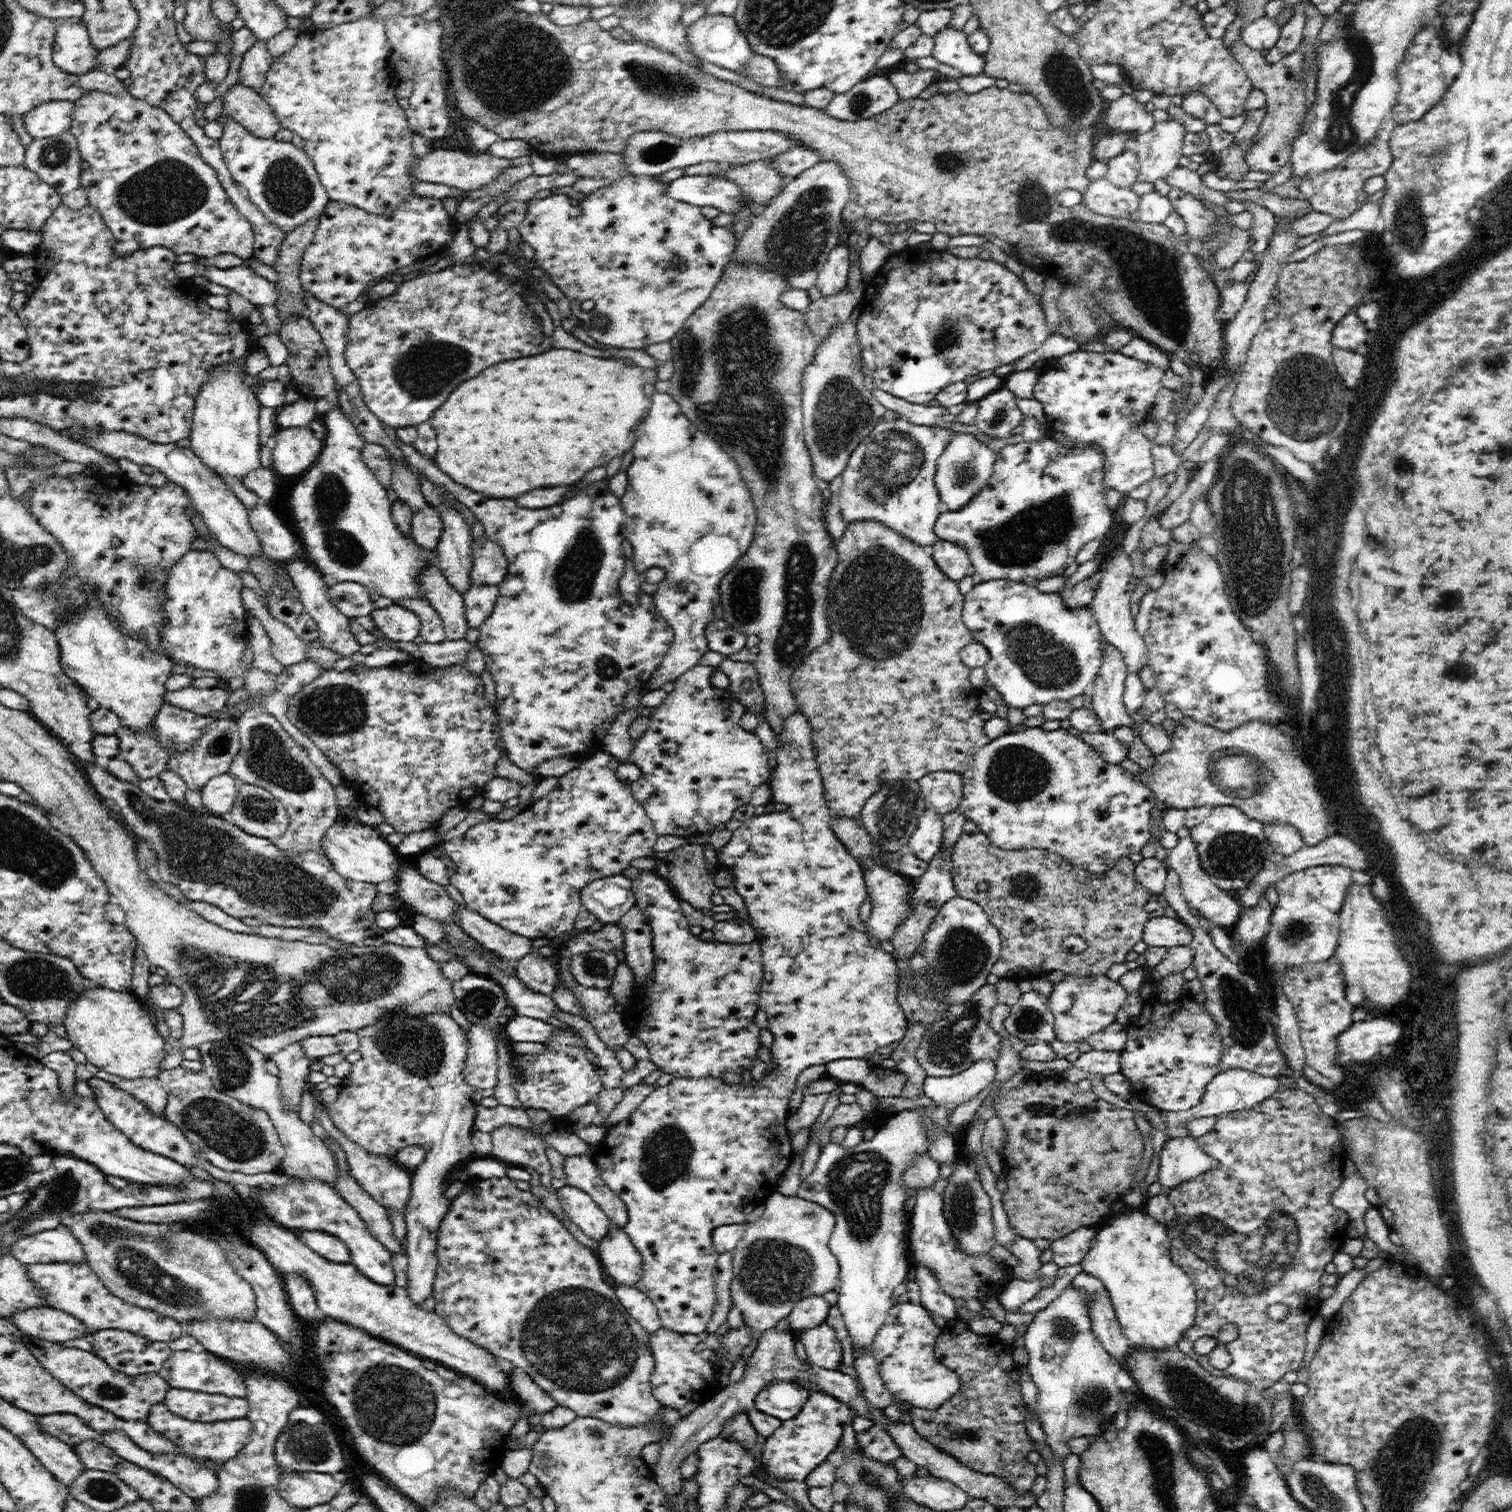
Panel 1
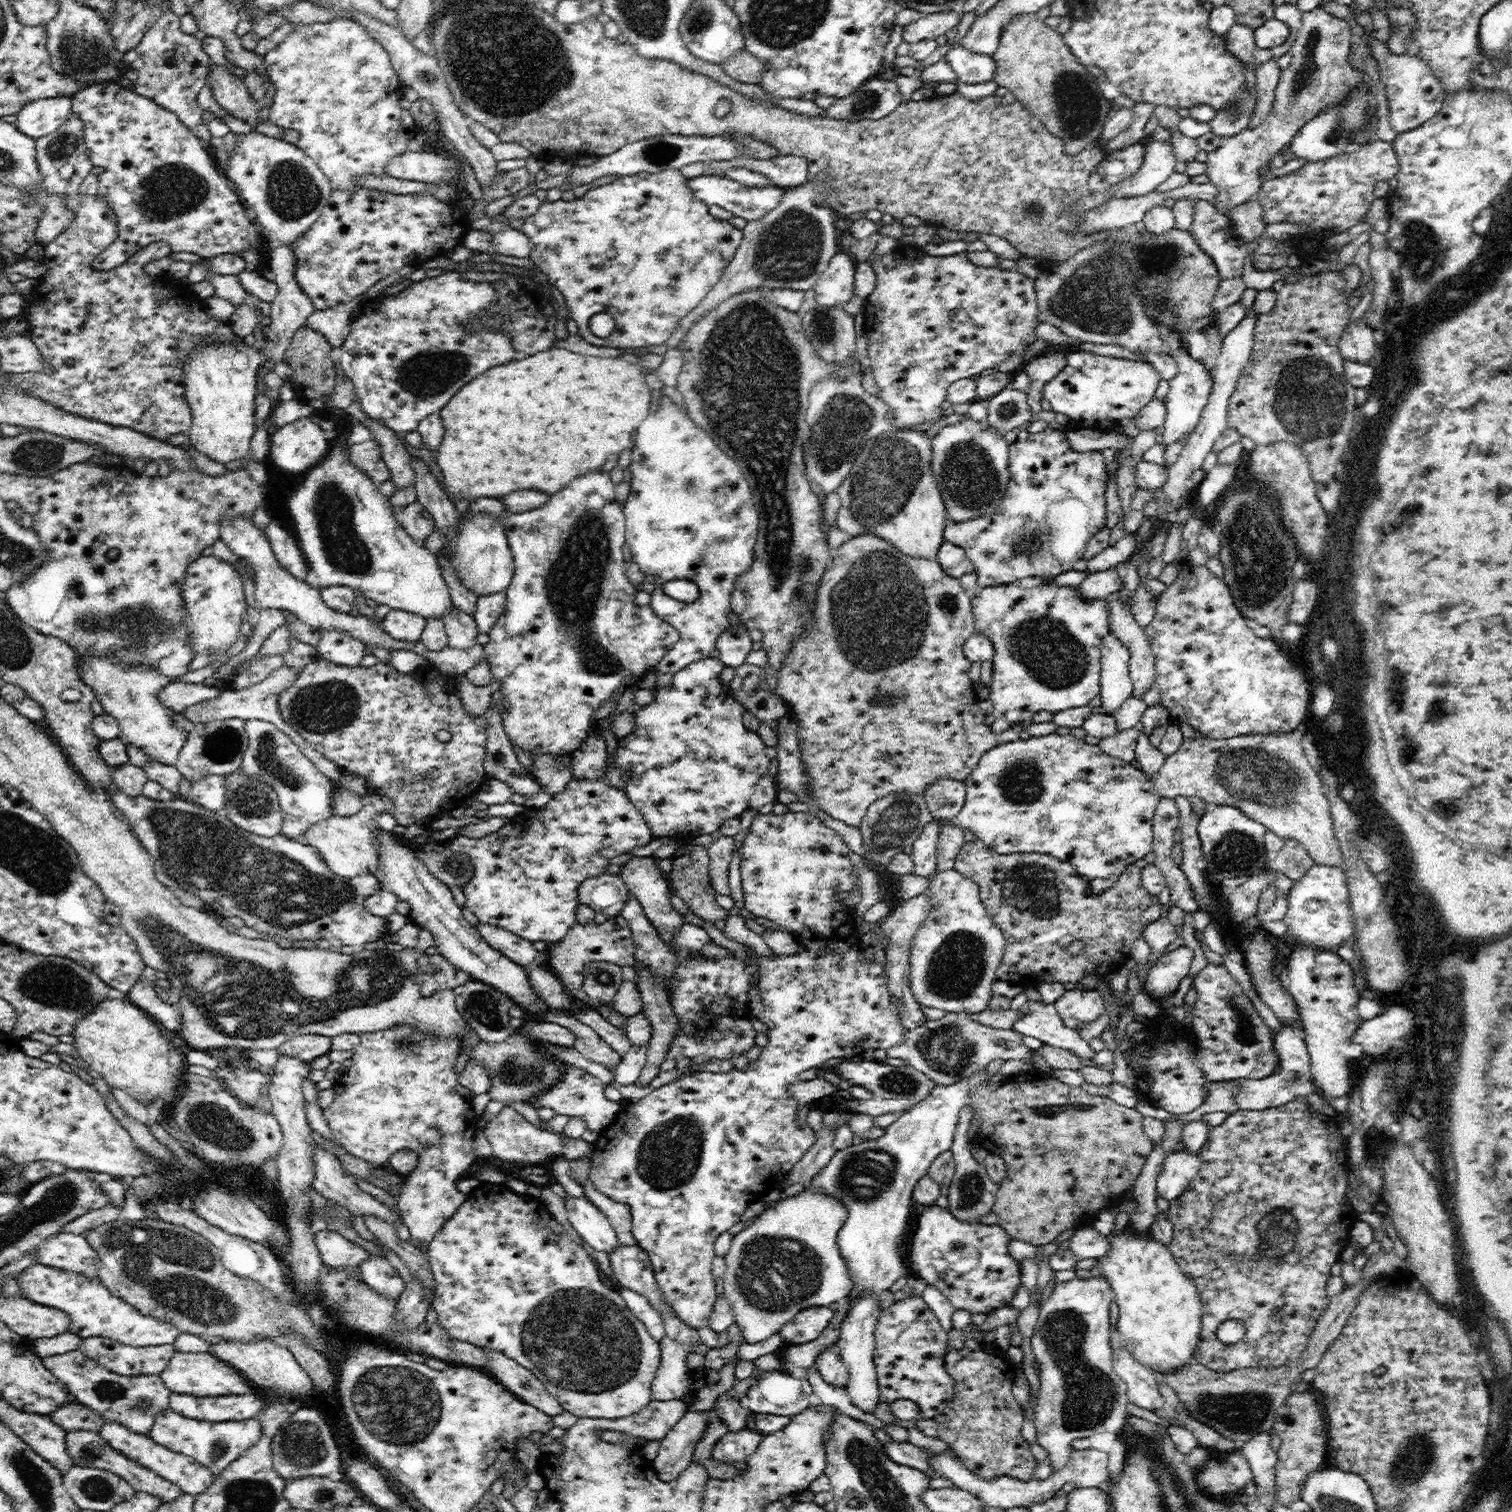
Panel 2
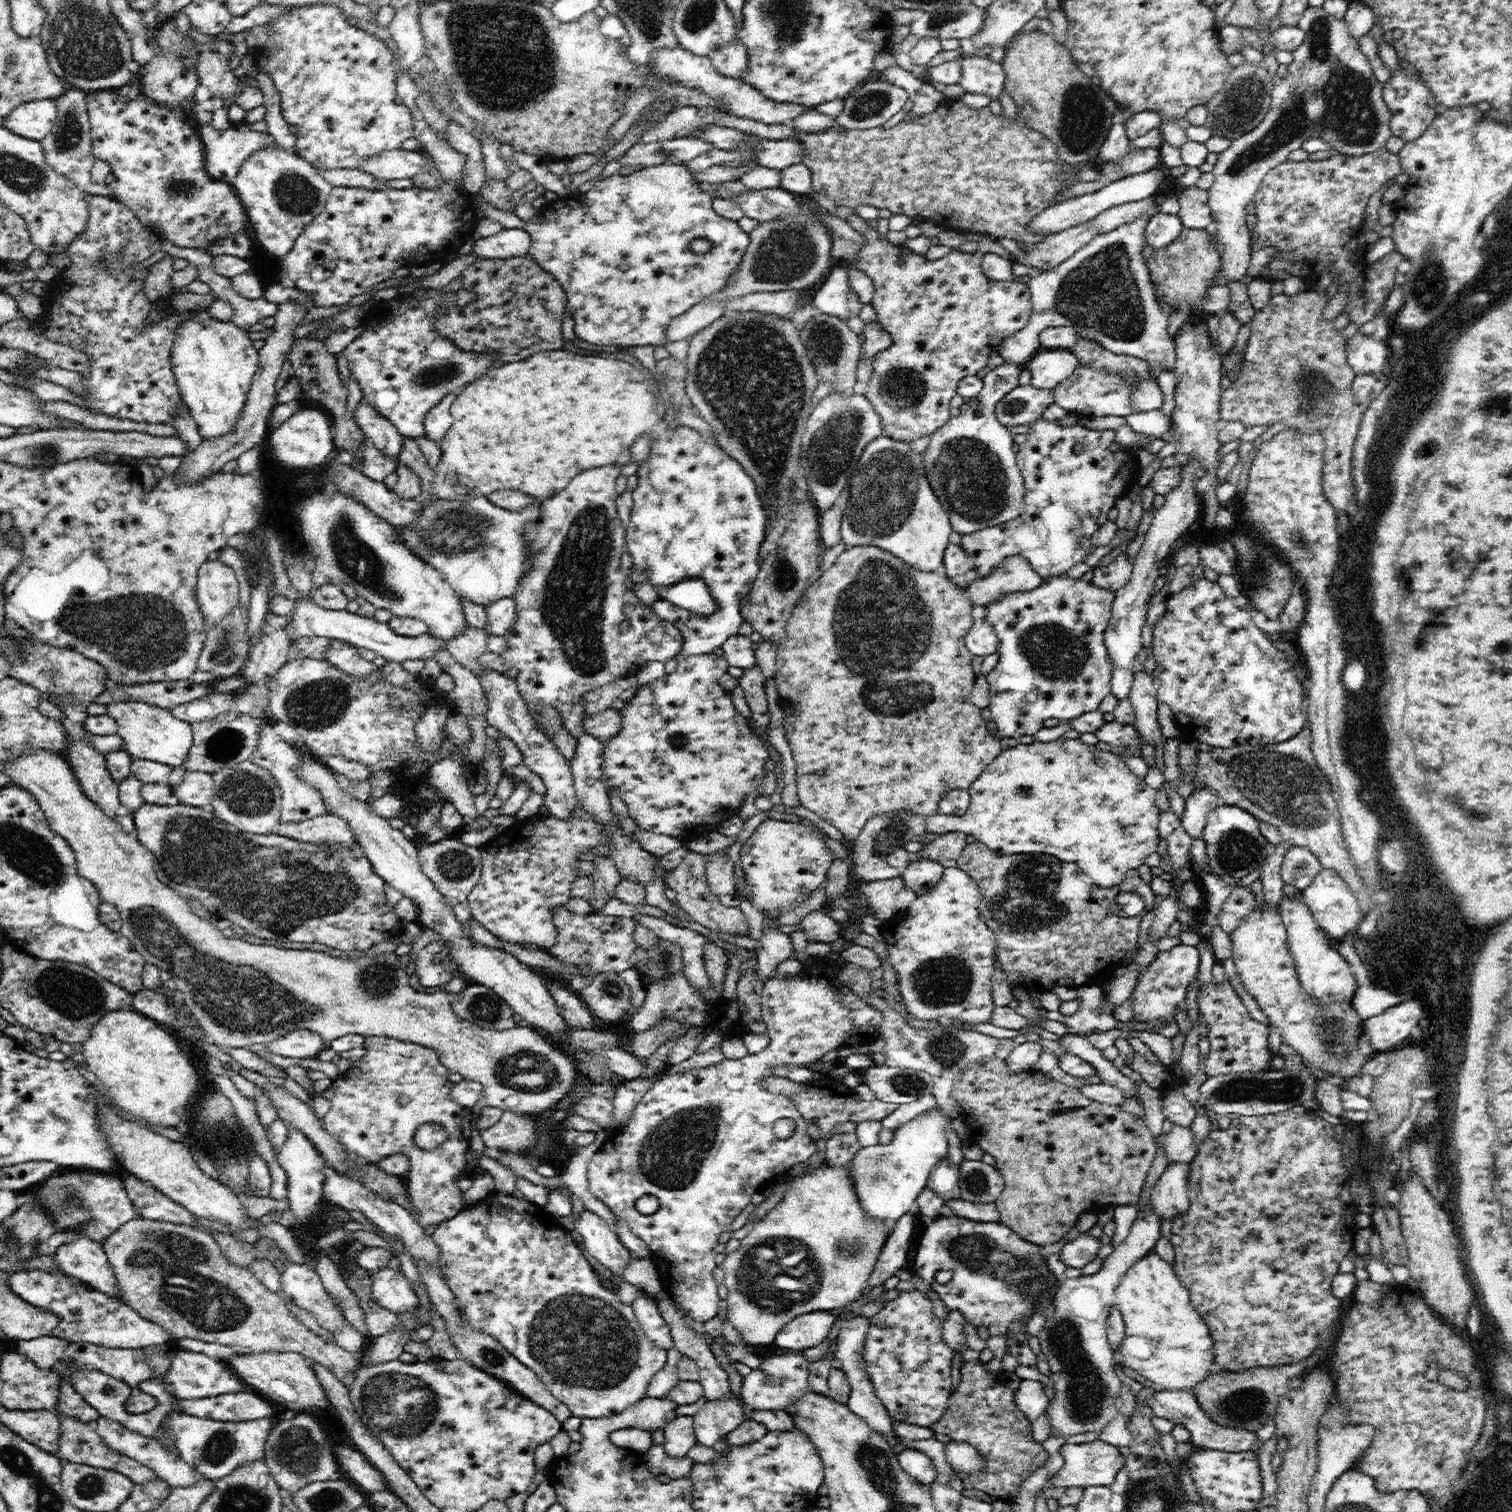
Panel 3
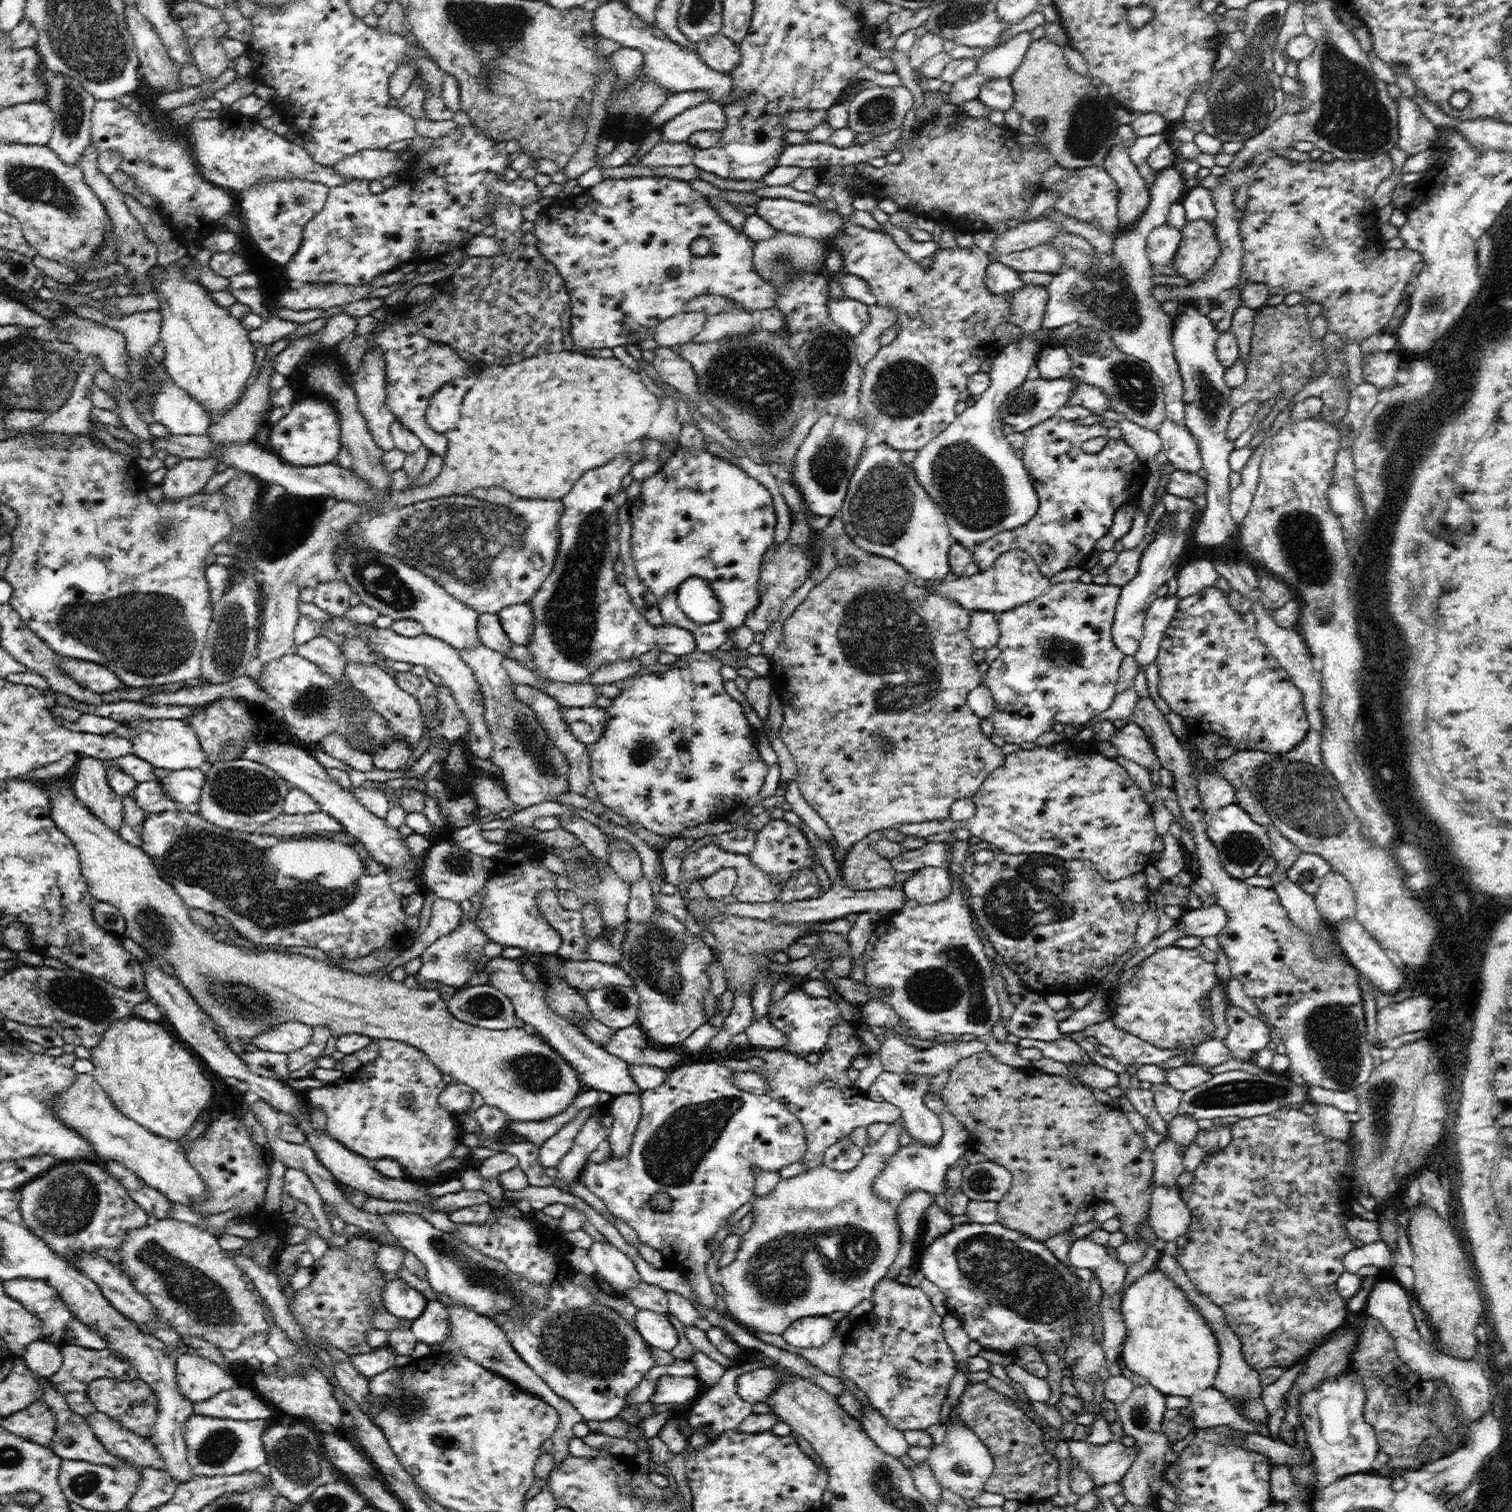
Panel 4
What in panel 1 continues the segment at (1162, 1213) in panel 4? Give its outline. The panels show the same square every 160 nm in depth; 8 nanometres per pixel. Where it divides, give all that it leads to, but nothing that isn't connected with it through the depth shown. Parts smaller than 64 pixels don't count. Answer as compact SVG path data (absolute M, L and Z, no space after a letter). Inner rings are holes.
M1188 1136L1172 1138L1165 1144L1160 1155L1158 1181L1164 1191L1168 1192L1212 1170L1216 1164L1216 1159L1204 1153L1194 1139Z

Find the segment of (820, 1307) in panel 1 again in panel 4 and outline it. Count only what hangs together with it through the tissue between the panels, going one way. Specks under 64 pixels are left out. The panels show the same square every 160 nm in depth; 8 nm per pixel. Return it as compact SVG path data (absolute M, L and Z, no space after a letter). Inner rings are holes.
M829 1317L801 1318L781 1336L788 1344L798 1348L818 1348L835 1334L834 1323Z

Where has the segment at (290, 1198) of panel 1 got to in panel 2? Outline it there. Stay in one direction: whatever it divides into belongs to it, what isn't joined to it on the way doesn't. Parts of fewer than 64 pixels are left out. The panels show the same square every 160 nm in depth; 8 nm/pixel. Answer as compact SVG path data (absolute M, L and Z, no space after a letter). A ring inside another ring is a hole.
M370 1255L362 1263L362 1277L371 1292L391 1302L400 1302L406 1283L385 1257Z

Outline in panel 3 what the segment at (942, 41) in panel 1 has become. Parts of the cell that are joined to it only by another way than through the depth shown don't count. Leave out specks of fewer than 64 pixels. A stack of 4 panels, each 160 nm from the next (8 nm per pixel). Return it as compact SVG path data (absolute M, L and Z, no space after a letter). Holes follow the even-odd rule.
M963 56L963 73L960 82L967 93L986 96L998 100L1005 92L1006 77L1004 67L988 57Z

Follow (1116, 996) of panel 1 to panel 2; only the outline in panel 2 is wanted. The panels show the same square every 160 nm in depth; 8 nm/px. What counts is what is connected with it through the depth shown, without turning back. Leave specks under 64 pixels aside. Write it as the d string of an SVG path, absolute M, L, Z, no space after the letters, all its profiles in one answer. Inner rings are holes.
M1069 990L1055 1002L1055 1009L1067 1027L1078 1029L1104 1012L1104 1002L1097 990Z

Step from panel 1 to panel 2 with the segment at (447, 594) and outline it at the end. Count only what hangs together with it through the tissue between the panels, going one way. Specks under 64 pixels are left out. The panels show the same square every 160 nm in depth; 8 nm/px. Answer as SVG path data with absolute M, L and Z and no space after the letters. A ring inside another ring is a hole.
M454 607L443 623L449 638L448 647L469 651L478 644L478 634L481 632L470 615Z

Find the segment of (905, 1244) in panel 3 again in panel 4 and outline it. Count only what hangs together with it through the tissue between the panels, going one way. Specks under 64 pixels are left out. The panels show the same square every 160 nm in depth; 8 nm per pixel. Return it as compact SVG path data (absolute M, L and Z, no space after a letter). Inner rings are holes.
M916 1190L904 1196L897 1208L899 1225L903 1232L902 1243L908 1240L918 1241L926 1212L937 1203L936 1196L927 1190Z

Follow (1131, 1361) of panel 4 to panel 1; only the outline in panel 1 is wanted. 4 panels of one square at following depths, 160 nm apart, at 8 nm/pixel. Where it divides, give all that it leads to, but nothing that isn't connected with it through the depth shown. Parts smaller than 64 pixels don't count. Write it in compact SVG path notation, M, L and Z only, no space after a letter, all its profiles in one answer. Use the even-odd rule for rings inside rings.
M1124 1207L1121 1212L1112 1215L1100 1230L1088 1258L1081 1263L1083 1271L1097 1277L1104 1283L1111 1304L1115 1308L1115 1315L1121 1326L1122 1333L1133 1351L1150 1350L1163 1351L1174 1349L1180 1340L1192 1330L1198 1312L1198 1288L1183 1269L1180 1269L1172 1259L1171 1240L1167 1230L1154 1222L1142 1208L1128 1210Z

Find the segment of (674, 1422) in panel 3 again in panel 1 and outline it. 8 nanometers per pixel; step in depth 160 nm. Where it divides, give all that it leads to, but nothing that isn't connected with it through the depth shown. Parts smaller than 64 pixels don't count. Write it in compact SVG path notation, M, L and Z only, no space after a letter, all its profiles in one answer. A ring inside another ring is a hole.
M773 1329L768 1332L756 1350L750 1356L747 1362L745 1373L738 1382L720 1388L713 1395L712 1399L699 1404L695 1410L692 1410L687 1416L683 1416L677 1423L671 1426L666 1432L665 1437L659 1442L660 1452L656 1463L652 1465L655 1479L663 1490L674 1494L680 1490L684 1477L682 1476L681 1466L684 1459L697 1452L708 1439L721 1434L722 1426L726 1418L734 1416L741 1411L750 1411L755 1408L754 1398L758 1390L762 1390L768 1382L776 1380L803 1380L806 1376L806 1367L798 1361L796 1349L794 1349L795 1340L792 1333L787 1331L777 1331Z

